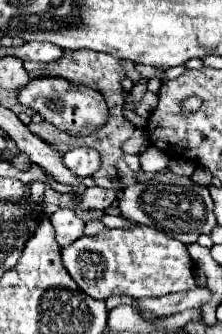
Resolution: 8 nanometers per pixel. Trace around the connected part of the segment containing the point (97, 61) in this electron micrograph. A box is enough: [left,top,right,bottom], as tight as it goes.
[37,50,125,108]

